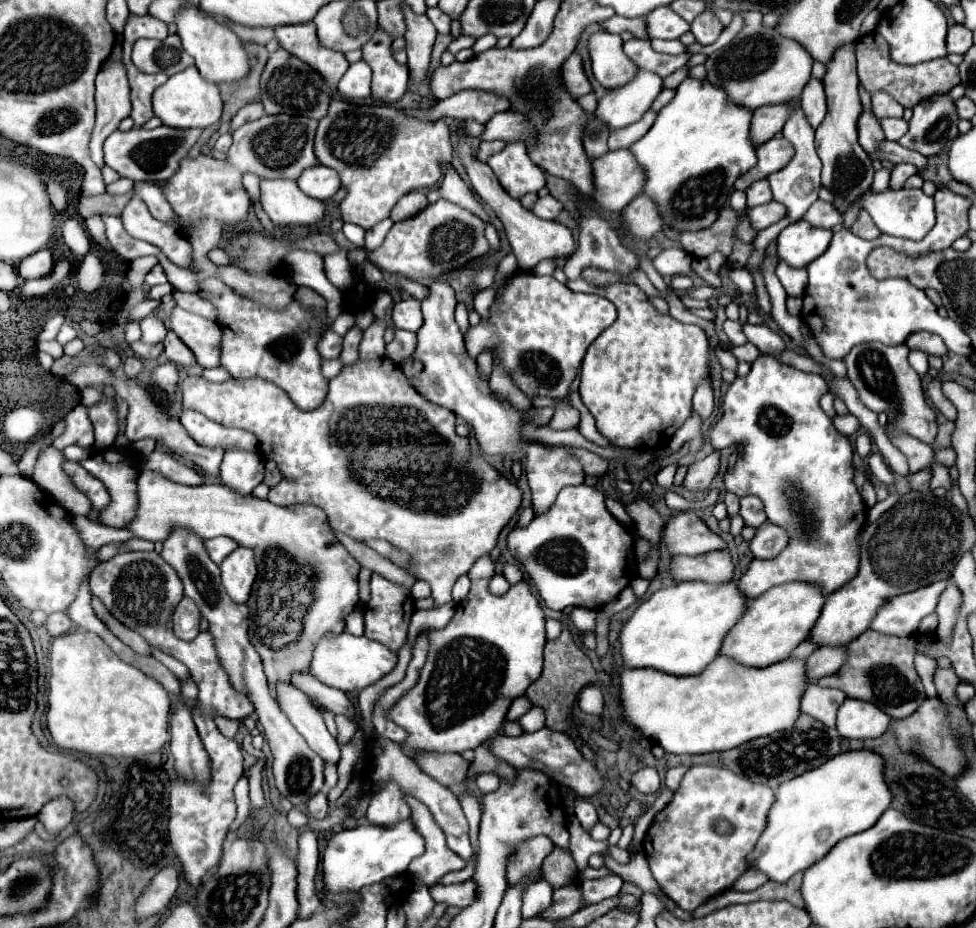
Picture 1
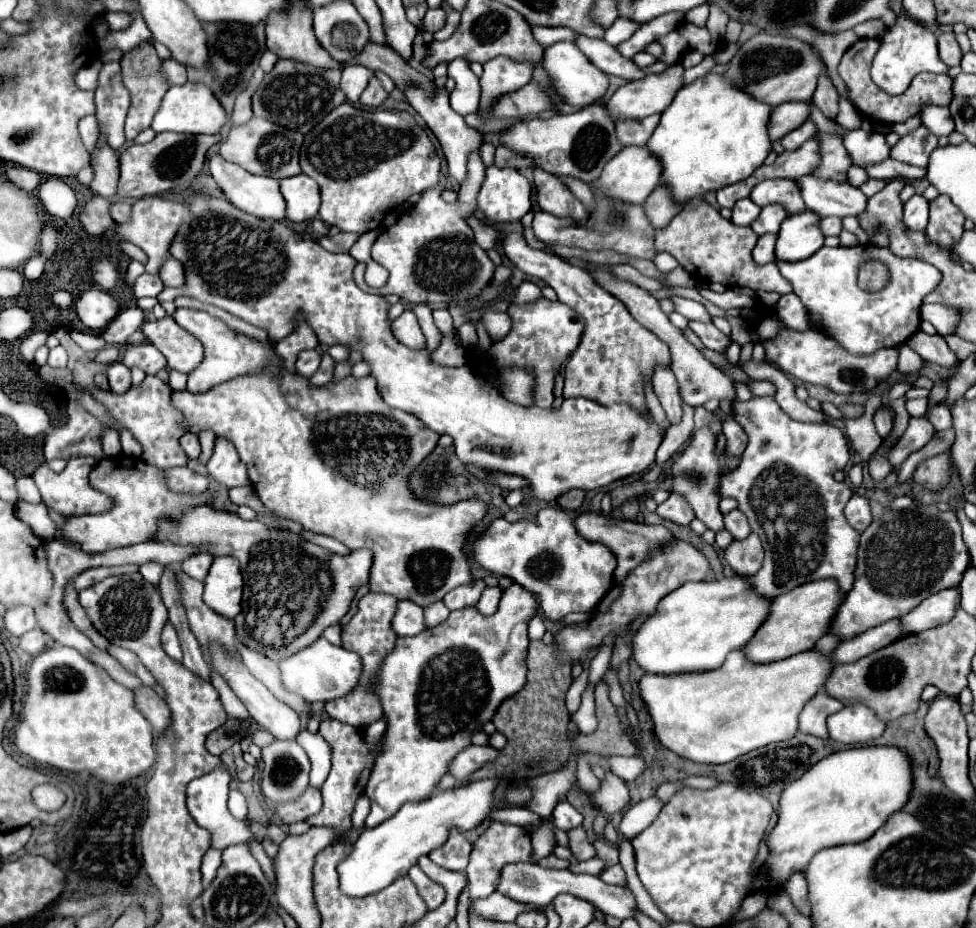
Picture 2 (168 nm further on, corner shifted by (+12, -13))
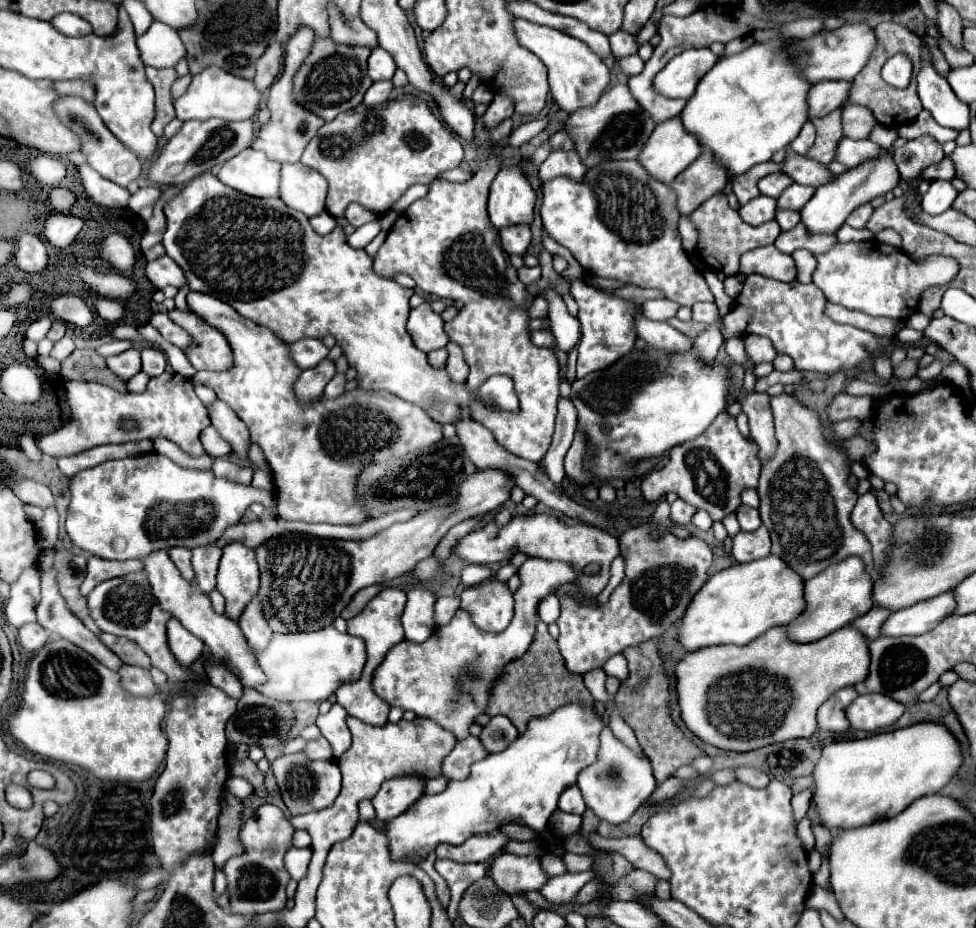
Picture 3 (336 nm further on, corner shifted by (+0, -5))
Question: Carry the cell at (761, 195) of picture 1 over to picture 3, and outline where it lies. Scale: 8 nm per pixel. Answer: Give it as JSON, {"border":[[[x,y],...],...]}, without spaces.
{"border":[[[758,195],[740,207],[740,217],[750,225],[762,225],[766,221],[772,221],[774,213],[776,213],[776,199],[766,195]]]}

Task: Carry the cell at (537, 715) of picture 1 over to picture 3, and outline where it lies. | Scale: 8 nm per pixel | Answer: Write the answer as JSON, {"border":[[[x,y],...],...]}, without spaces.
{"border":[[[498,715],[498,717],[492,717],[490,723],[482,729],[480,741],[490,753],[498,753],[498,751],[504,751],[516,737],[518,737],[518,731],[512,725],[512,721],[504,715]]]}

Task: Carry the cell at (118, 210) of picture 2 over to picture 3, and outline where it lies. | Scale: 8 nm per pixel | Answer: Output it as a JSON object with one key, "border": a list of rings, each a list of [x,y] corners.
{"border":[[[80,165],[78,167],[82,183],[86,193],[100,205],[104,207],[126,207],[130,199],[130,191],[126,187],[120,187],[104,177],[100,177],[90,165]]]}

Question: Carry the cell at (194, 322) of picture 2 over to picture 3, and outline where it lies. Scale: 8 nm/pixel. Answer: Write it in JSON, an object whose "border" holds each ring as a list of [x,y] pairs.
{"border":[[[174,309],[168,311],[168,317],[192,335],[194,343],[186,349],[186,357],[196,371],[228,371],[234,365],[228,339],[216,327],[192,311]]]}

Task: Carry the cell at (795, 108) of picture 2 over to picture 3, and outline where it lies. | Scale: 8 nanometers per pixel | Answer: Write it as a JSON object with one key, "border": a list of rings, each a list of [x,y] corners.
{"border":[[[820,81],[808,91],[808,119],[824,117],[838,109],[850,93],[850,83],[846,81]]]}

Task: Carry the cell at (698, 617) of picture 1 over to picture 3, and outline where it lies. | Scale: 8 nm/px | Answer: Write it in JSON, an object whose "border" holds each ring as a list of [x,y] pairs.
{"border":[[[774,555],[722,569],[714,573],[696,593],[696,597],[692,597],[692,601],[688,603],[684,617],[680,617],[678,641],[686,651],[698,651],[710,645],[740,645],[740,647],[748,645],[754,637],[766,633],[772,627],[786,625],[794,617],[798,617],[798,613],[802,613],[804,609],[802,589],[804,589],[804,581],[800,579],[800,575],[794,573],[780,557]]]}

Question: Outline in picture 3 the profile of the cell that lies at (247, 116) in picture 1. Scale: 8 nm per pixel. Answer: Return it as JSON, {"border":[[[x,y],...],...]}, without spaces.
{"border":[[[272,41],[268,51],[256,63],[256,77],[252,79],[256,89],[260,89],[260,93],[264,93],[272,85],[272,81],[276,79],[280,65],[282,65],[280,59],[282,59],[282,45],[278,41]]]}

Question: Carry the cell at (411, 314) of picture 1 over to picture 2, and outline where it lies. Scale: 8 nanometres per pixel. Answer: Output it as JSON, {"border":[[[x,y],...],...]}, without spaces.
{"border":[[[404,311],[394,323],[392,323],[392,333],[394,337],[404,343],[408,349],[412,351],[420,351],[424,349],[426,345],[426,339],[420,331],[420,325],[418,325],[418,319],[412,311]]]}

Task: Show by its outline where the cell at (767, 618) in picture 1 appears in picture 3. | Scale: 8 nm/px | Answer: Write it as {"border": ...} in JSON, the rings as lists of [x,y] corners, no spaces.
{"border":[[[848,557],[808,579],[804,583],[804,601],[804,611],[786,625],[788,639],[796,643],[818,641],[868,613],[872,609],[872,577],[864,571],[864,563],[858,557]]]}

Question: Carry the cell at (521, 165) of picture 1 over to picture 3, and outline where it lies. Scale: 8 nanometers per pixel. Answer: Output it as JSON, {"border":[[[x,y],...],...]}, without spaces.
{"border":[[[510,165],[498,171],[496,179],[490,187],[488,199],[488,215],[496,229],[516,225],[516,223],[532,223],[534,219],[536,193],[530,187],[518,165]]]}

